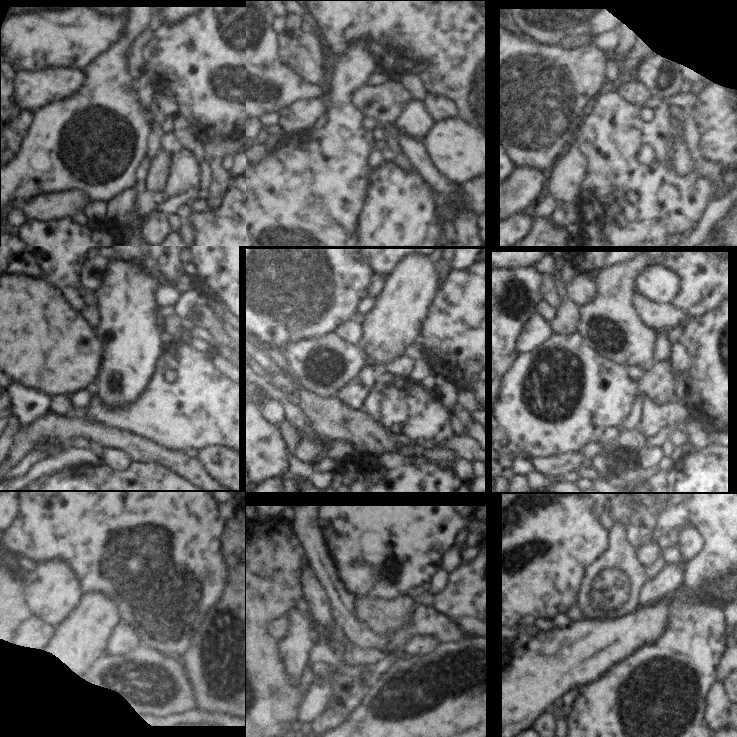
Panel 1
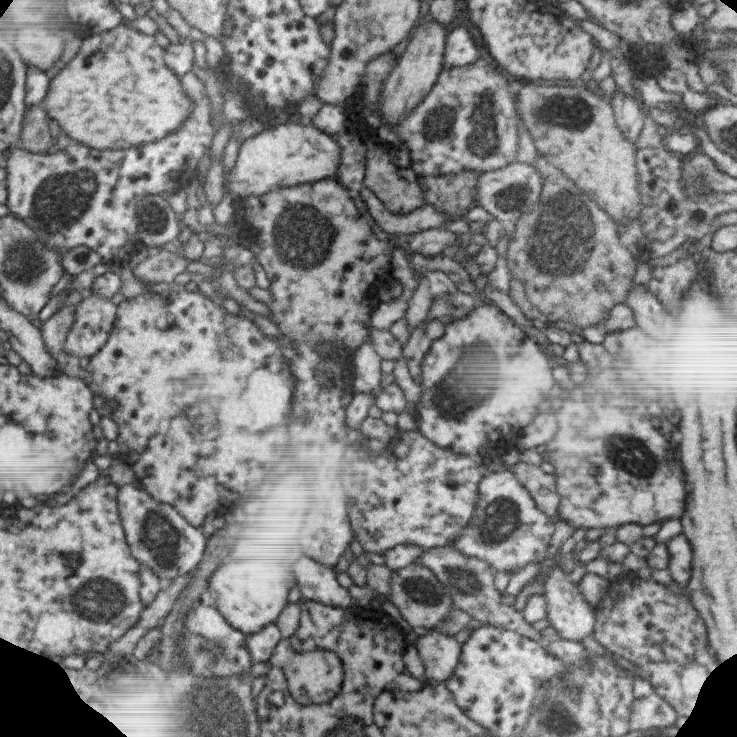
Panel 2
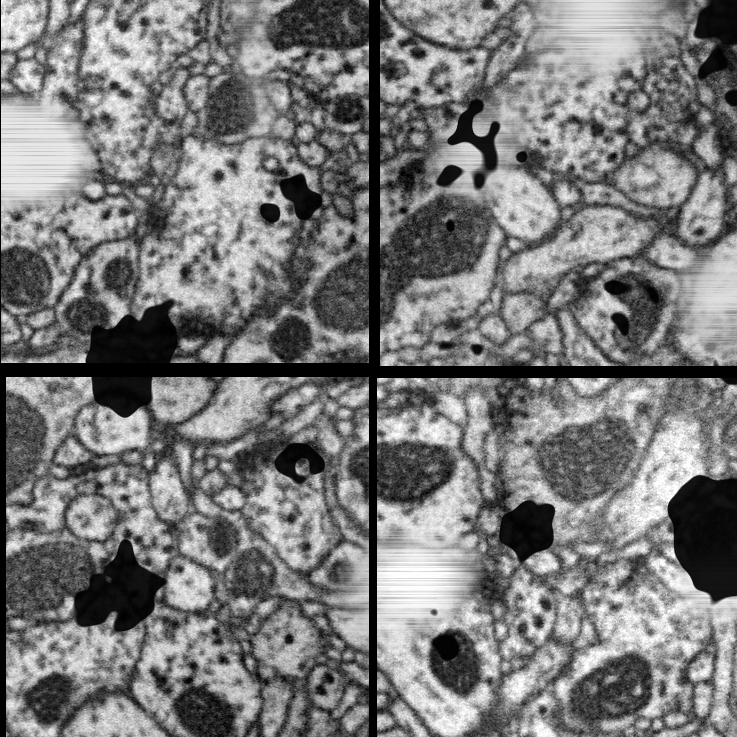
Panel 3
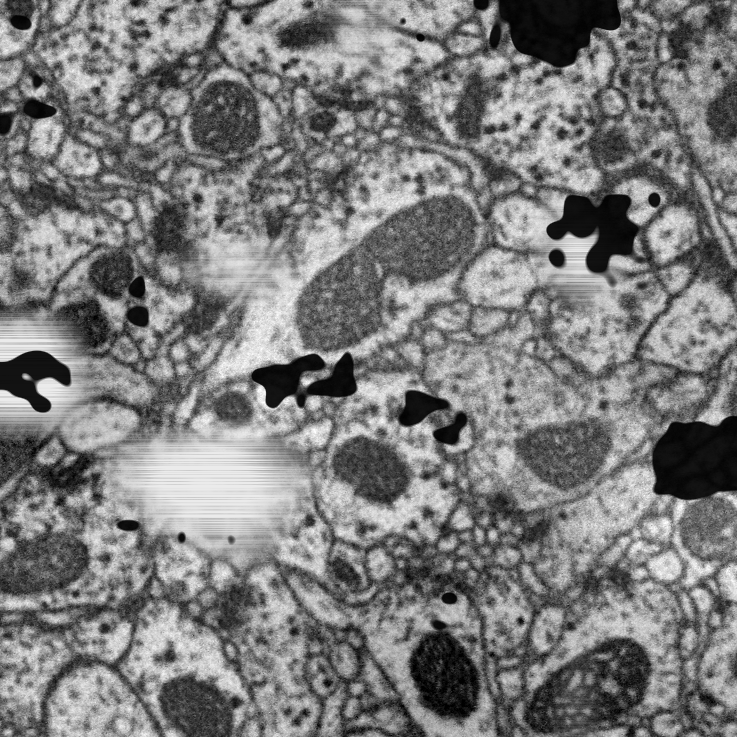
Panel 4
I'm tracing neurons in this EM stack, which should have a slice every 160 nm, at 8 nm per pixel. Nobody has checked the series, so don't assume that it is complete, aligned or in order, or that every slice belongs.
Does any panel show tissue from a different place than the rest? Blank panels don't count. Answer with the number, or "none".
none

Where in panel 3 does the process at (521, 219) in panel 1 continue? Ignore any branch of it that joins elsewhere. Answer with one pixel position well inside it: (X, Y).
(168, 496)

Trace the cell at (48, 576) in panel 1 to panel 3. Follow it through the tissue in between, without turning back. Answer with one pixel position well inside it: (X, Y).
(660, 177)

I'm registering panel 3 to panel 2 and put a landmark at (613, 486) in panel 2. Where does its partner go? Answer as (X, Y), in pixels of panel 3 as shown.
(423, 645)

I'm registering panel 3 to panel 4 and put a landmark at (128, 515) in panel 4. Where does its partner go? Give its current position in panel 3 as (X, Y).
(133, 523)

